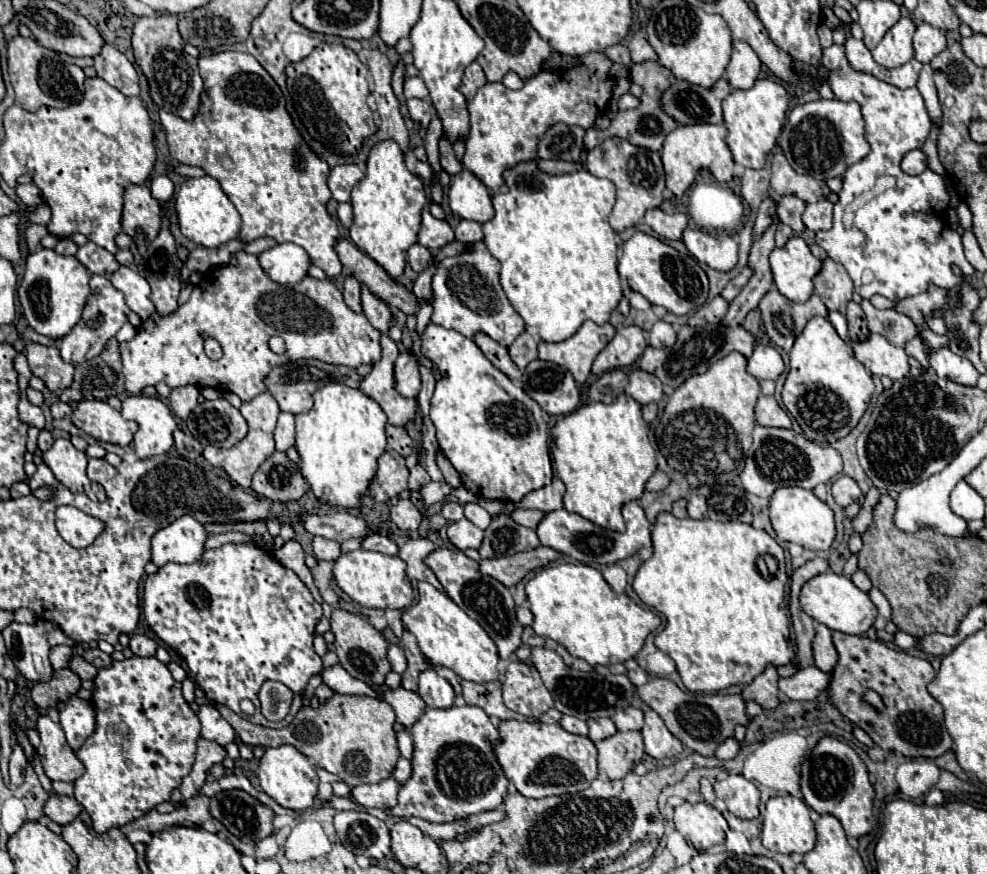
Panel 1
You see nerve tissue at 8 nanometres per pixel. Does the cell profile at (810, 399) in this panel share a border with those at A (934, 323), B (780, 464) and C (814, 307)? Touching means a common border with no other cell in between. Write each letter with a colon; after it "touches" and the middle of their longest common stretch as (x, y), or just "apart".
A: apart
B: touches (816, 442)
C: touches (804, 328)

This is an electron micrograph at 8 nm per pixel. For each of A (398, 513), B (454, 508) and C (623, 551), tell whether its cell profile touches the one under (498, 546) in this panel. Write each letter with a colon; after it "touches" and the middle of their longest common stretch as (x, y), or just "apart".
A: apart
B: apart
C: touches (537, 536)

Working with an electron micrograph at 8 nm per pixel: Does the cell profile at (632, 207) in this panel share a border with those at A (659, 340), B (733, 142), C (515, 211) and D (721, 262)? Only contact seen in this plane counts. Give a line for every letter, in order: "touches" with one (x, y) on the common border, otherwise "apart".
A: apart
B: apart
C: touches (615, 196)
D: apart

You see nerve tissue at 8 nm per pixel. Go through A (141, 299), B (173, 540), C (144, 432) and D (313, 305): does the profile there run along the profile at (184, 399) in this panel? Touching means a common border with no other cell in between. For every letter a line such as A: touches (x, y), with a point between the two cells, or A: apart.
A: apart
B: apart
C: touches (172, 412)
D: touches (185, 385)

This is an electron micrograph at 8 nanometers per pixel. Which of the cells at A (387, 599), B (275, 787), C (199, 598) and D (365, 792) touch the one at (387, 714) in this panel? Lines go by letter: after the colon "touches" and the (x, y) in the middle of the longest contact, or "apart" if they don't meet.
A: apart
B: touches (296, 749)
C: touches (257, 723)
D: touches (370, 783)

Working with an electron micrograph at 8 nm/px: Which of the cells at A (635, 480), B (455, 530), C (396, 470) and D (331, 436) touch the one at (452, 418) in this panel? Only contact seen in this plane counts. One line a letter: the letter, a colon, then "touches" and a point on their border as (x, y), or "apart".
A: touches (551, 454)
B: apart
C: apart
D: apart

